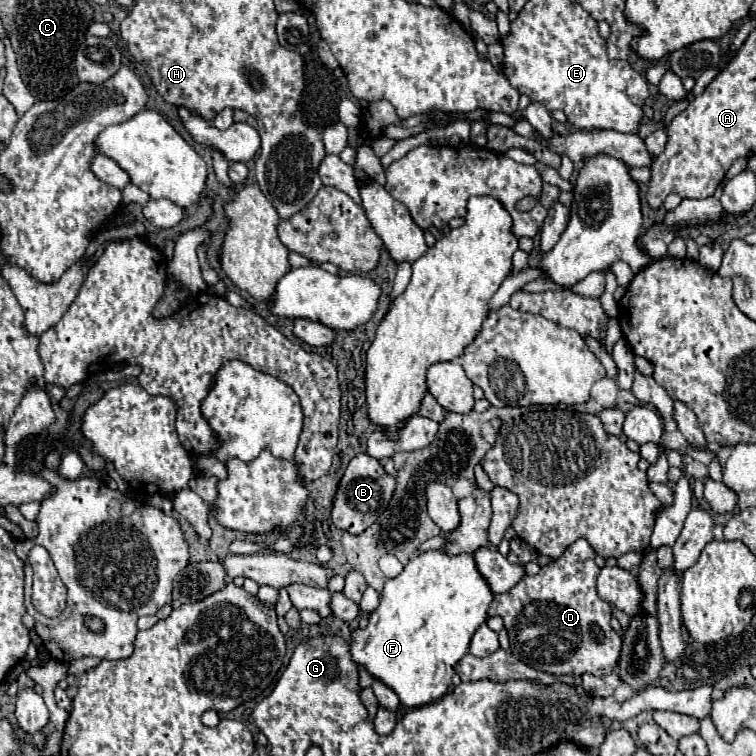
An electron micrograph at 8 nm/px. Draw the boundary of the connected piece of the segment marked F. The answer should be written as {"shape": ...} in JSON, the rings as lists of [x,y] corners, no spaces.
{"shape":[[[424,551],[412,557],[404,571],[384,585],[378,609],[368,617],[366,629],[352,633],[352,659],[368,669],[368,673],[386,683],[404,707],[422,707],[446,695],[456,663],[468,653],[474,631],[488,619],[488,607],[494,593],[488,581],[480,575],[474,555],[448,555],[446,551]]]}

